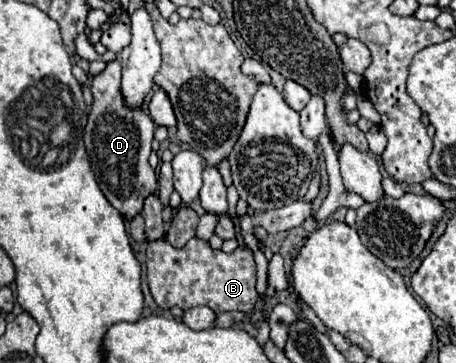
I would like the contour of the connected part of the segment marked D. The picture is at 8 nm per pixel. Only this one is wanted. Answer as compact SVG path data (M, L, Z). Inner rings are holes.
M119 60L107 62L105 70L93 76L91 92L95 102L85 128L85 146L91 168L101 192L111 202L111 206L117 208L127 220L131 220L135 214L141 212L145 198L157 190L157 176L149 166L153 120L141 108L131 110L123 104Z

